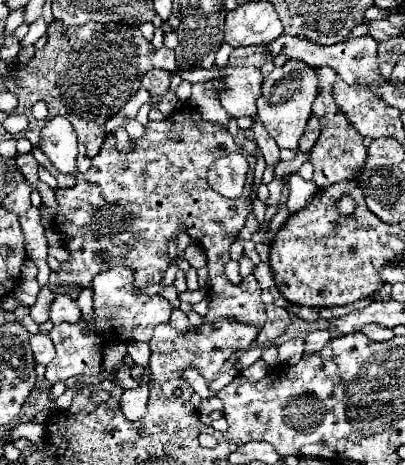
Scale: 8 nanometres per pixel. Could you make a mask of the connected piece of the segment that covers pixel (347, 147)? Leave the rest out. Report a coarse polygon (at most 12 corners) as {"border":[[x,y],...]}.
{"border":[[317,66],[311,150],[319,188],[353,180],[365,164],[363,138],[335,104],[337,74]]}

